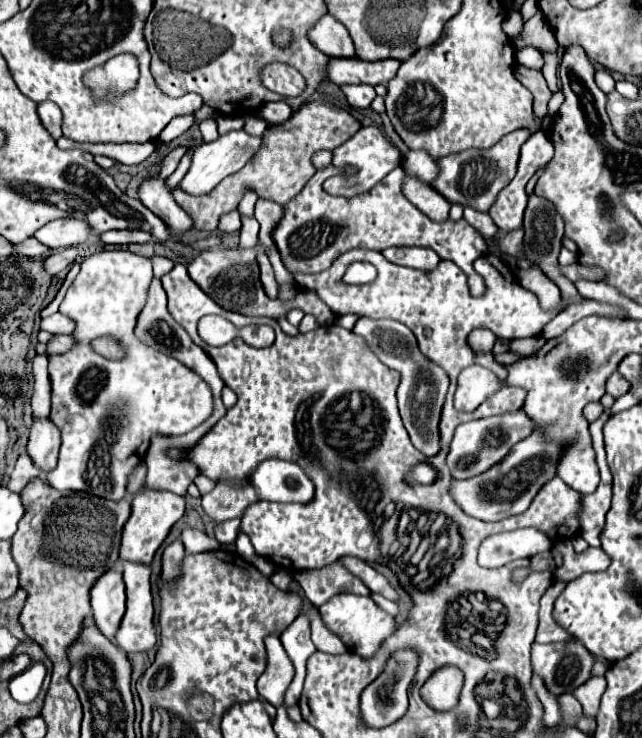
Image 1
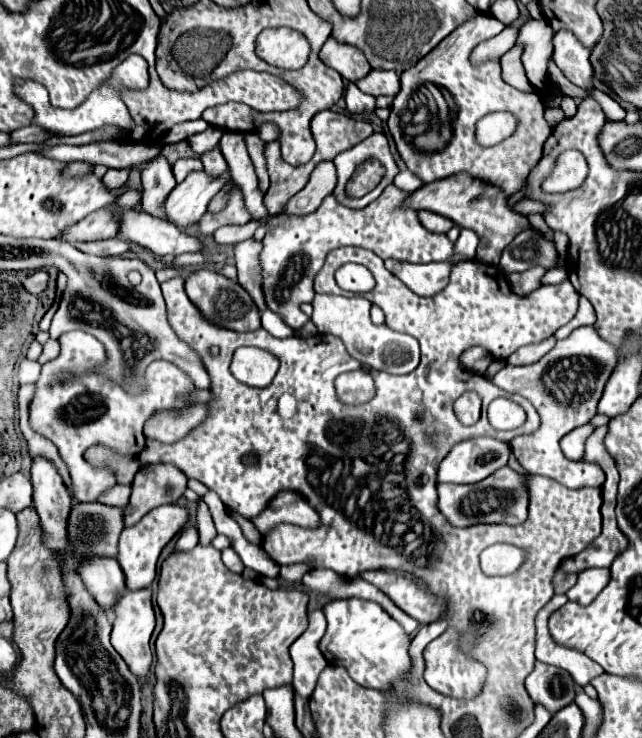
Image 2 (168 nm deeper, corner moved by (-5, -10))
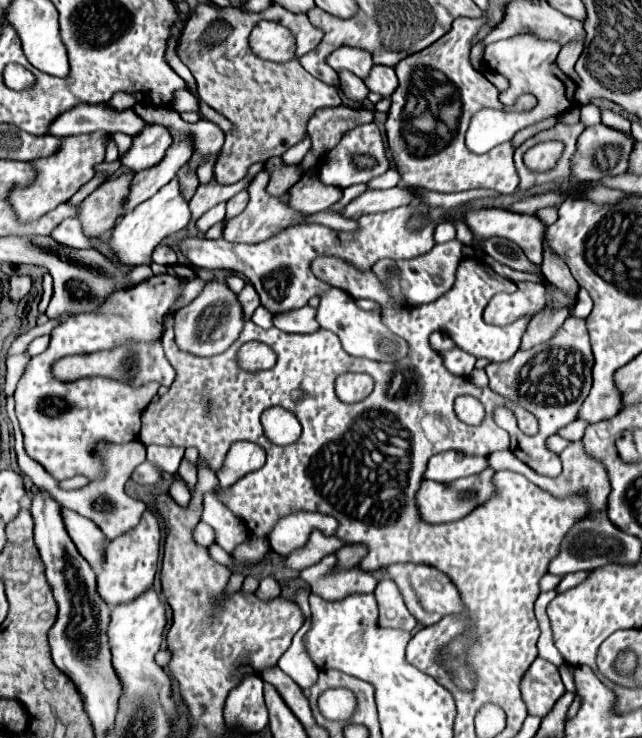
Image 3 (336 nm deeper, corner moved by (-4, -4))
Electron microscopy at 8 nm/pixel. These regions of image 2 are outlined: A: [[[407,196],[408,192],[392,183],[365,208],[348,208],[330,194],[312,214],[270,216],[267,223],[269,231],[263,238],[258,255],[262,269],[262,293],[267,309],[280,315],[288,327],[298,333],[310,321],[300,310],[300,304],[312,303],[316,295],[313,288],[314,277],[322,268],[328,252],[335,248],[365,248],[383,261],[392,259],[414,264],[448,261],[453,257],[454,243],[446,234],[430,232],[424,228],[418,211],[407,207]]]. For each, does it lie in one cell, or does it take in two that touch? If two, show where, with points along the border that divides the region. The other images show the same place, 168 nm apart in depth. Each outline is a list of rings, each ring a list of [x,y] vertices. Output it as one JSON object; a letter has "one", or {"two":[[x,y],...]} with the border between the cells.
{"A":"one"}

